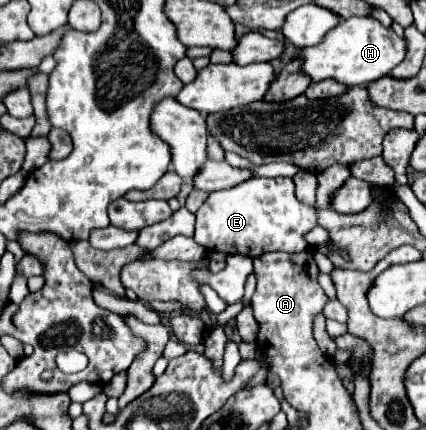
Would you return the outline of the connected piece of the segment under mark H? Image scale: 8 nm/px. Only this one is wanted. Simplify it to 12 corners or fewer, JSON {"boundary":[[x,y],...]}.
{"boundary":[[373,16],[341,20],[303,50],[313,80],[367,86],[407,54]]}

